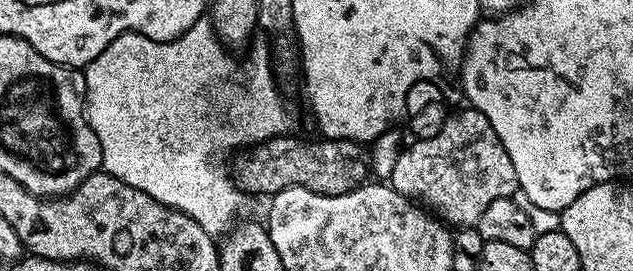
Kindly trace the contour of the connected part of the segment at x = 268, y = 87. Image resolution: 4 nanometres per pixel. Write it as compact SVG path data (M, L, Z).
M203 17L170 43L152 43L148 37L128 31L84 69L86 115L100 141L101 170L124 181L124 185L132 185L132 189L148 193L165 207L192 217L215 237L223 234L222 219L230 211L240 211L240 191L228 166L232 156L291 130L290 111L274 84L271 48L258 43L251 49L246 75L238 72L238 63L229 53L219 40L215 24Z

